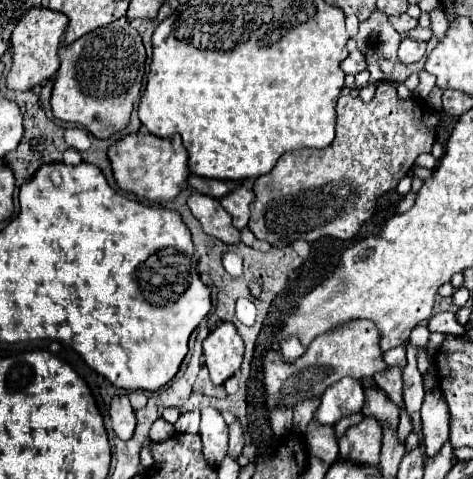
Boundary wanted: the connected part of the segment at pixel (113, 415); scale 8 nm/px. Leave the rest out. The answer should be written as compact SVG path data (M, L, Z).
M126 395L114 397L112 405L110 405L110 419L112 419L112 429L120 439L130 439L136 427L136 419L134 419L134 409L128 401Z

